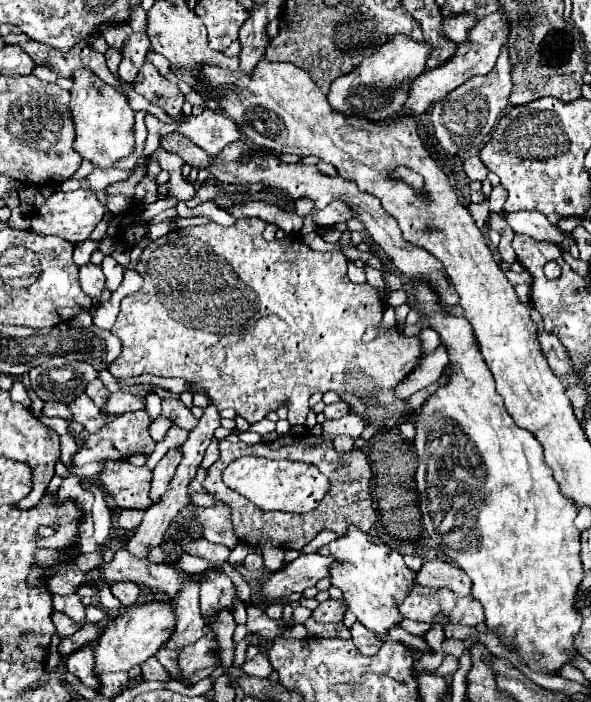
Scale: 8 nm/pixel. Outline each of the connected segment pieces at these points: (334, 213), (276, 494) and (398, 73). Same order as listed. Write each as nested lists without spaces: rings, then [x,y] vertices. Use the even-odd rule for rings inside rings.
[[[331,202],[323,210],[315,212],[313,218],[319,226],[335,226],[335,224],[343,224],[343,222],[355,218],[355,214],[353,214],[353,210],[349,210],[349,206],[345,206],[345,202]]]
[[[243,456],[231,462],[223,470],[223,482],[231,490],[239,492],[251,500],[261,510],[281,510],[281,512],[311,512],[319,506],[329,490],[329,478],[325,478],[317,466],[295,460],[271,460]]]
[[[395,34],[389,42],[385,42],[385,46],[381,46],[381,50],[365,58],[361,66],[331,84],[329,104],[341,114],[367,118],[373,122],[401,114],[409,98],[411,84],[417,76],[425,72],[425,62],[431,52],[433,46],[427,46],[425,42],[413,42],[413,38],[405,34]]]

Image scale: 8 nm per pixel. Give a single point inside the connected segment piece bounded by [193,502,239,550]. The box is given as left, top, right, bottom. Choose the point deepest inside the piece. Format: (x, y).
(215, 522)

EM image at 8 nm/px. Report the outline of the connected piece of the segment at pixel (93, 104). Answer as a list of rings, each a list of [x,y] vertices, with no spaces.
[[[87,70],[75,72],[73,76],[71,114],[77,132],[73,148],[93,166],[107,170],[113,168],[115,162],[119,162],[121,158],[127,158],[135,152],[135,138],[131,132],[135,126],[133,108],[121,92],[117,92],[113,86],[103,86],[103,82],[93,78],[93,74]]]

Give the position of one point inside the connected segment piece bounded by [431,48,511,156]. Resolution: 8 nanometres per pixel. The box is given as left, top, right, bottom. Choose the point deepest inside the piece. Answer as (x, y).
(464, 119)

